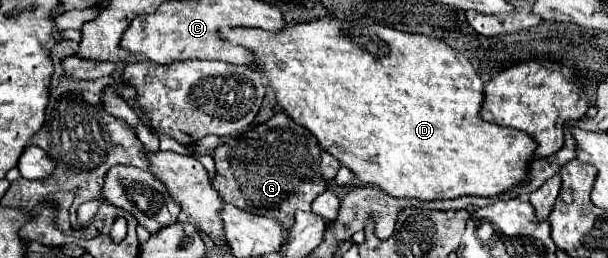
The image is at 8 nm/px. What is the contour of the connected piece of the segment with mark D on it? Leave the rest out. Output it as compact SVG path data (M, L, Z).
M332 18L314 20L314 22L306 22L306 24L294 24L294 26L280 30L280 32L266 32L266 30L258 30L258 28L230 28L230 30L226 28L226 30L222 30L222 36L226 40L230 40L232 44L240 44L256 54L256 58L258 58L256 62L260 66L264 66L262 74L268 78L270 86L276 90L276 100L282 106L282 110L286 110L288 116L292 120L296 120L298 124L302 122L302 126L306 126L318 138L320 148L334 154L334 158L338 158L344 166L348 166L360 178L362 184L378 186L396 198L452 200L452 198L460 198L460 196L494 198L494 196L510 192L512 188L516 188L518 184L522 184L528 178L528 168L530 168L528 164L534 160L536 142L530 140L528 134L524 134L516 128L506 128L506 126L498 126L498 124L482 120L482 116L480 116L480 108L484 102L482 80L478 78L474 66L468 62L468 58L462 52L450 48L446 42L442 42L438 38L428 38L424 34L398 32L398 30L392 30L392 28L386 28L380 24L360 28L354 22L342 22L342 20L332 20Z

